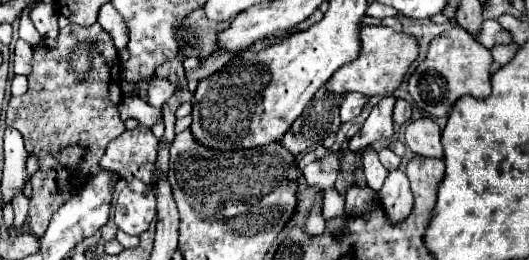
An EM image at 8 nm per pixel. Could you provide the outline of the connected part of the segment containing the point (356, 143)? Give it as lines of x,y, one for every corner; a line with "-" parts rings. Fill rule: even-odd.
386,95
380,99
374,109
370,111
370,117
366,119
364,127
346,143
348,153
358,153
364,147
372,145
378,139
390,139
394,129
392,129
392,107
394,107
394,97

